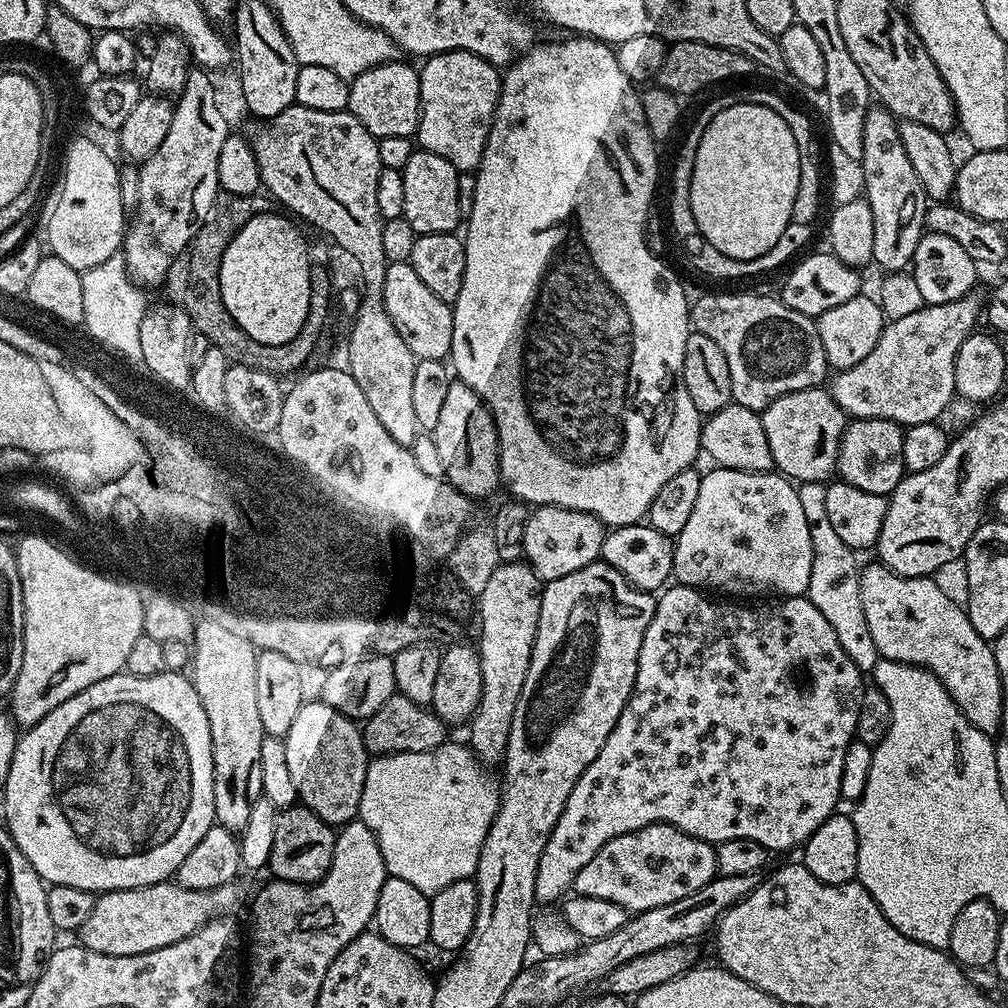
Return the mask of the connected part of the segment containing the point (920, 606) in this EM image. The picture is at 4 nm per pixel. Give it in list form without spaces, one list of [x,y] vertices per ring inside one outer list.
[[[882,563],[864,564],[859,569],[860,590],[863,613],[870,628],[879,655],[885,660],[916,664],[927,668],[940,679],[942,686],[954,698],[970,723],[987,736],[995,737],[1000,730],[1002,710],[1006,707],[1006,694],[998,674],[998,662],[993,645],[970,626],[970,618],[963,607],[960,608],[935,584],[932,576],[900,576]]]

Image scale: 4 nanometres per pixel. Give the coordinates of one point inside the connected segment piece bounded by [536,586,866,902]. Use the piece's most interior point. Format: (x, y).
(719, 738)

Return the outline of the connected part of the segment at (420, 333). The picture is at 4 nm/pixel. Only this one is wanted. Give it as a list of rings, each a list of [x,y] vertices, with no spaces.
[[[389,264],[382,296],[386,314],[390,314],[390,322],[394,322],[394,330],[402,334],[402,342],[410,346],[417,360],[444,360],[451,353],[454,334],[452,305],[442,302],[438,294],[426,287],[426,282],[418,278],[412,264]]]

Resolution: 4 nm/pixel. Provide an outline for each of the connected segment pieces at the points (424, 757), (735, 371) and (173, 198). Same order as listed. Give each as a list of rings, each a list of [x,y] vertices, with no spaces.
[[[451,742],[441,744],[440,747],[435,748],[432,752],[394,752],[390,756],[375,757],[369,763],[366,770],[366,782],[362,786],[362,802],[360,803],[358,818],[374,834],[374,838],[382,850],[384,870],[387,875],[394,878],[403,878],[405,882],[410,882],[410,886],[418,886],[418,890],[422,890],[429,898],[438,890],[450,886],[450,882],[471,880],[475,877],[480,851],[486,842],[486,834],[494,822],[496,811],[500,808],[501,785],[497,781],[495,784],[483,770],[485,771],[481,761],[478,759],[476,753],[472,751],[471,747],[464,745],[463,748],[462,745],[451,744]]]
[[[712,292],[697,300],[695,297],[690,304],[691,327],[706,334],[706,338],[714,338],[718,350],[726,357],[726,366],[730,366],[733,401],[759,413],[774,398],[821,387],[830,376],[815,319],[790,310],[783,300],[772,296],[759,296],[756,292]]]
[[[204,70],[190,72],[184,91],[175,101],[170,130],[162,146],[139,165],[138,202],[124,233],[122,255],[133,280],[141,286],[167,281],[176,255],[192,243],[220,192],[218,154],[230,128],[208,76]]]

